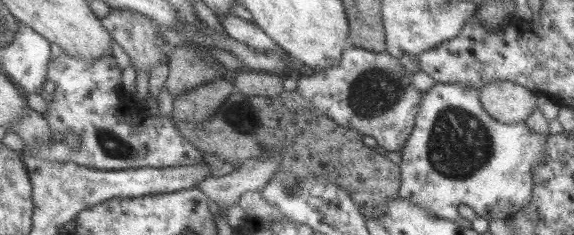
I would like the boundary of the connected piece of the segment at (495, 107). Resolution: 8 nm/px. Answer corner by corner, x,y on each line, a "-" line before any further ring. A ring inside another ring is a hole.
487,82
478,89
480,103
489,117
499,123
519,123
533,112
537,94
526,87
506,82

